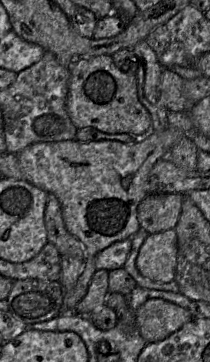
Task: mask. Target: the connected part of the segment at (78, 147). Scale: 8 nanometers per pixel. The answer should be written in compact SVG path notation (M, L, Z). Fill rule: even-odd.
M169 126L161 132L153 132L150 136L137 137L139 139L135 144L111 140L81 142L73 139L38 142L16 154L24 180L57 197L67 230L81 242L85 250L85 269L75 286L65 291L61 314L75 312L76 305L86 295L92 277L97 271L95 266L97 254L117 241L132 238L140 229L138 206L149 194L149 173L158 161L168 158L172 148L184 136L186 134L183 131Z

